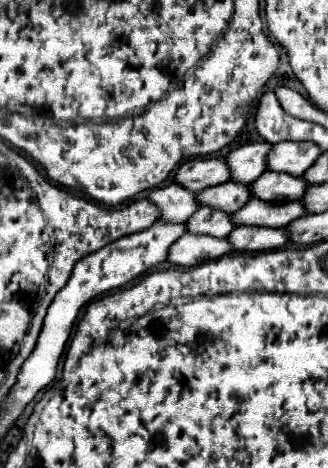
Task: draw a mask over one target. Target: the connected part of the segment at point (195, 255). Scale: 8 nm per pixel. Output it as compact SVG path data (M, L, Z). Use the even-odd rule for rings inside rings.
M184 234L176 244L170 248L168 262L182 268L198 266L206 260L216 260L218 256L230 254L232 246L226 238L218 240L212 236L196 236L196 234Z

